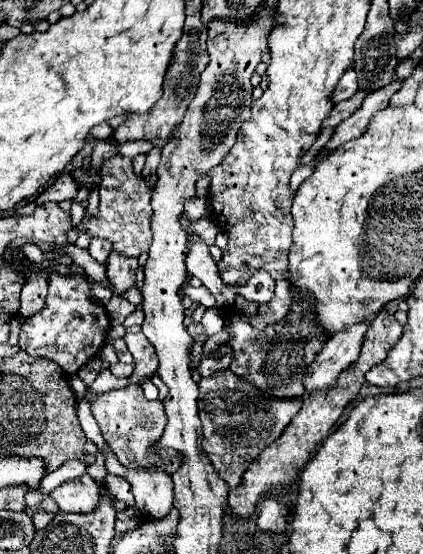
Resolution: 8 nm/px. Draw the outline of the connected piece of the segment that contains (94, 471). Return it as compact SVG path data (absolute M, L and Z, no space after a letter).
M97 451L97 459L95 459L95 463L87 467L87 473L89 473L89 475L95 479L95 481L99 481L101 485L105 485L105 475L107 475L103 461L105 461L103 453L101 453L101 451Z

